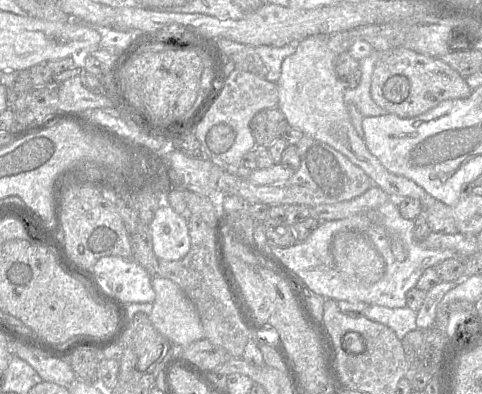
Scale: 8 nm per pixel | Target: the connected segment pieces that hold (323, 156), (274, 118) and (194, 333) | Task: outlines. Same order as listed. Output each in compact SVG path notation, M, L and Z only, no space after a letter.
M303 136L297 143L297 149L300 167L288 181L278 185L254 185L248 182L247 178L240 178L212 163L210 186L216 190L216 200L219 196L235 194L249 204L263 203L268 206L302 204L315 207L351 200L362 195L372 185L372 181L361 168L321 141Z
M276 107L258 112L250 122L256 146L269 148L288 126L285 116Z
M152 277L156 298L149 316L155 329L177 348L205 338L195 305L173 281Z

